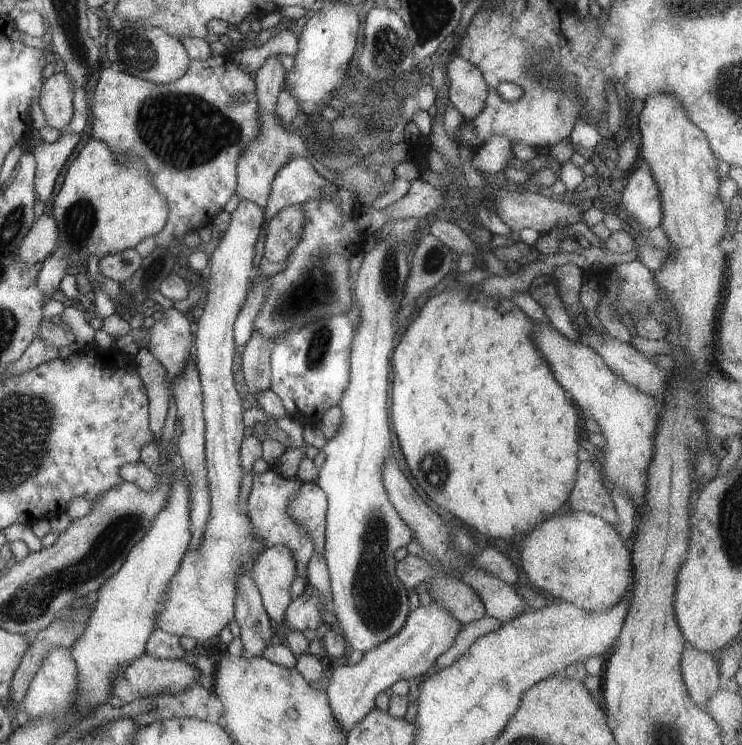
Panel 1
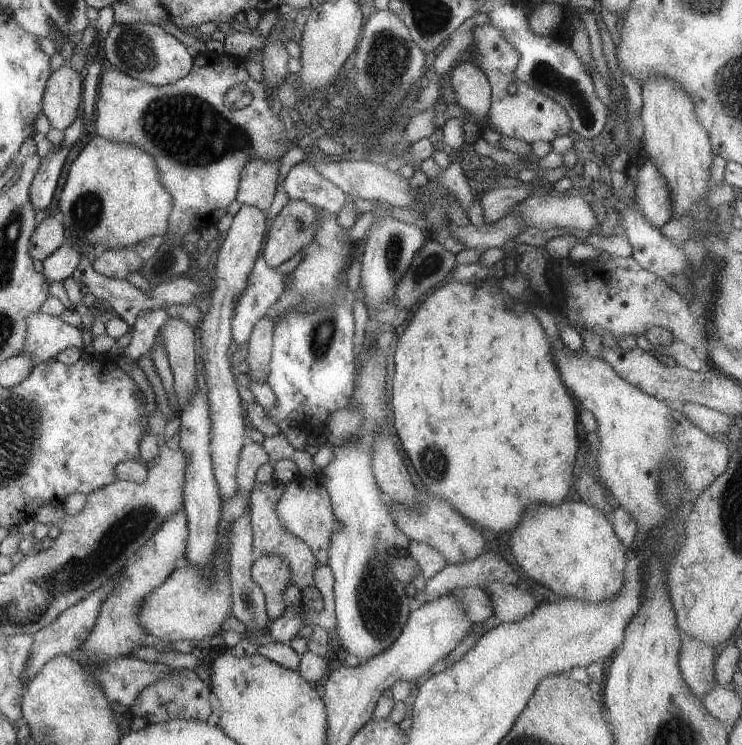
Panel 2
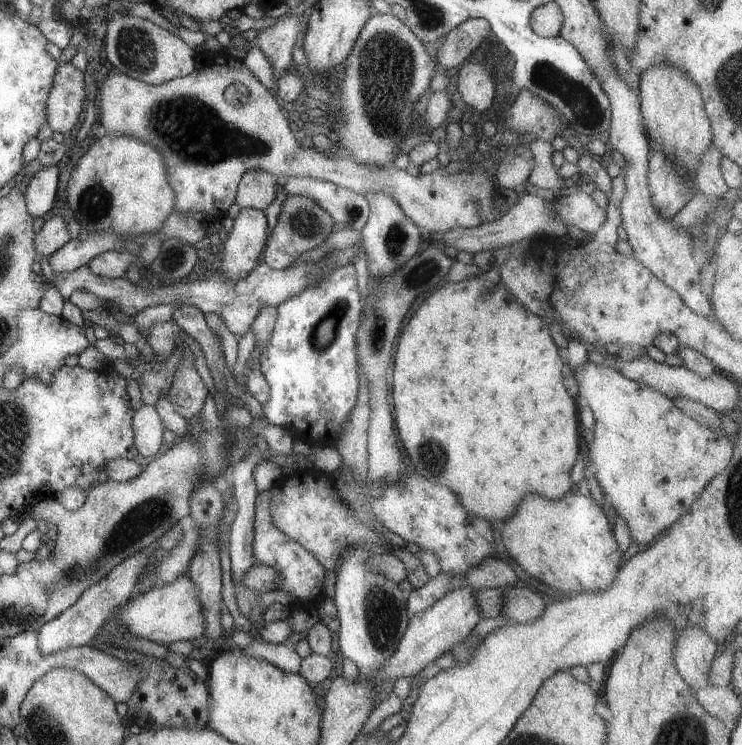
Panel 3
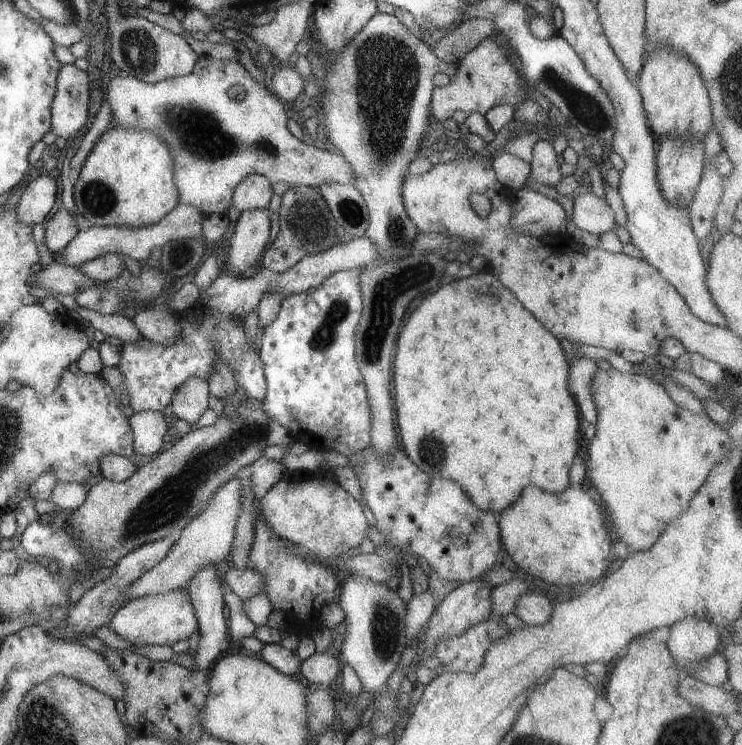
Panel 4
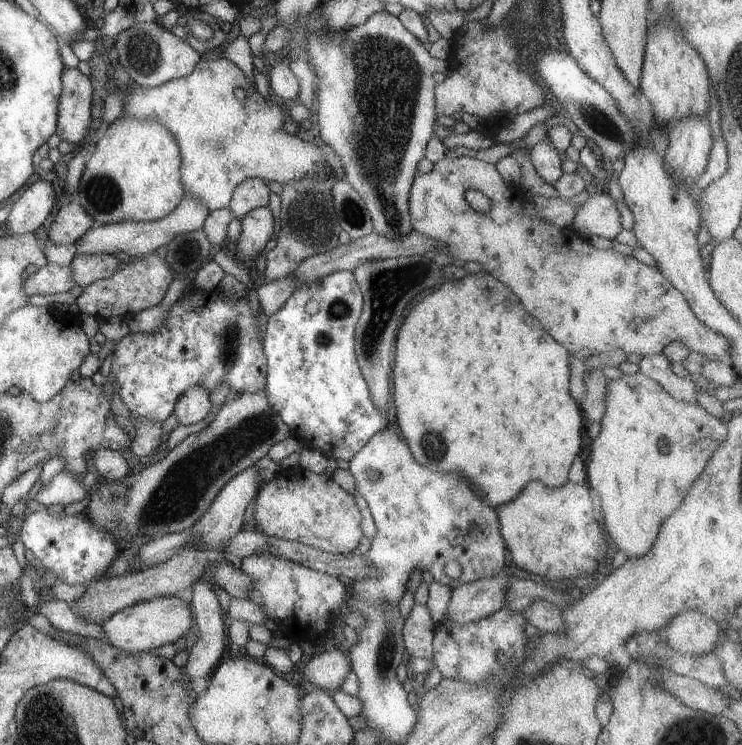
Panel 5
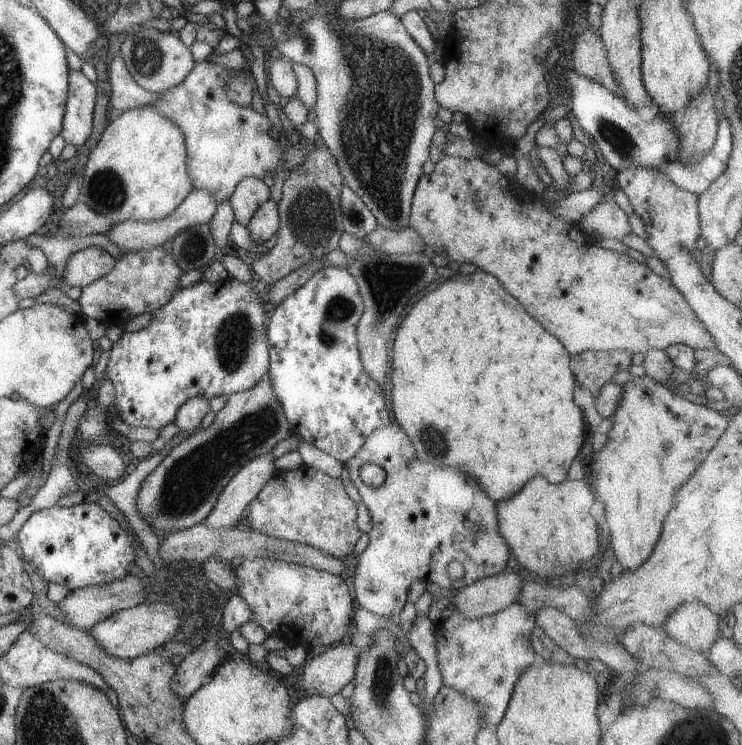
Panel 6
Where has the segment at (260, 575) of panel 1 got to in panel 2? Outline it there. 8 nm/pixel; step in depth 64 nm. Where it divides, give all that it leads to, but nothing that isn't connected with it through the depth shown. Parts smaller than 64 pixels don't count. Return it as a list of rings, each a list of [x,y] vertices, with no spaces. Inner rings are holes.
[[[262,554],[252,562],[250,574],[254,584],[264,594],[270,624],[275,619],[278,619],[286,609],[281,594],[283,594],[283,590],[290,582],[288,564],[280,556]]]

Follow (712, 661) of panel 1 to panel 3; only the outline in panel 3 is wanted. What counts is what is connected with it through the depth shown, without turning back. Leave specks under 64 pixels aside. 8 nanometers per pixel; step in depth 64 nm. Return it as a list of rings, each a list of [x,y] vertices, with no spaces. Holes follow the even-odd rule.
[[[690,625],[675,632],[672,655],[682,682],[693,689],[712,686],[708,674],[712,660],[722,646],[699,627]]]

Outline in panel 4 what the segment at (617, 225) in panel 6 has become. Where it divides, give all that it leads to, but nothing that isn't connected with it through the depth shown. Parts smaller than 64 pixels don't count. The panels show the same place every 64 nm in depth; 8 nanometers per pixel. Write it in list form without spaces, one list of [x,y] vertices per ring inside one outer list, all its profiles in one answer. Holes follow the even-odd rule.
[[[580,193],[577,197],[572,198],[572,222],[579,230],[586,230],[587,232],[599,236],[602,232],[607,234],[609,228],[616,227],[613,220],[613,212],[607,205],[605,200],[601,200],[593,193]]]

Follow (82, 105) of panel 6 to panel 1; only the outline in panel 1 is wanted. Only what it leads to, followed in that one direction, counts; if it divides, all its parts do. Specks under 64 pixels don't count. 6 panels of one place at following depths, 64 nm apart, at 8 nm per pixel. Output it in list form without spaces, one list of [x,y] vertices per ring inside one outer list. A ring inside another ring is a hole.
[[[63,71],[53,73],[43,82],[37,102],[47,126],[61,130],[69,124],[73,112],[72,96],[73,89]]]

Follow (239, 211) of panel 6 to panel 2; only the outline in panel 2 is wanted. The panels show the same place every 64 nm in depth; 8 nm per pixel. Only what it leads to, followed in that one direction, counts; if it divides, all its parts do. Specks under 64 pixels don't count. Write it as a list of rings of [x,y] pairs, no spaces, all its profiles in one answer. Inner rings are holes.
[[[251,157],[241,167],[236,201],[240,205],[254,206],[265,212],[277,188],[278,170],[279,163],[273,159]]]

